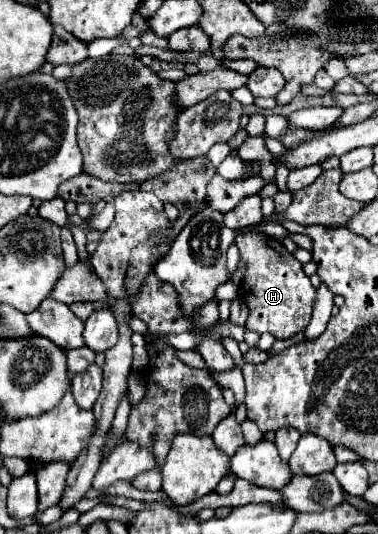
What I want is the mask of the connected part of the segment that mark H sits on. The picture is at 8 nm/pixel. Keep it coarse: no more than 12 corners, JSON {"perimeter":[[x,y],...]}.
{"perimeter":[[255,226],[237,230],[247,330],[285,340],[311,322],[301,262]]}

